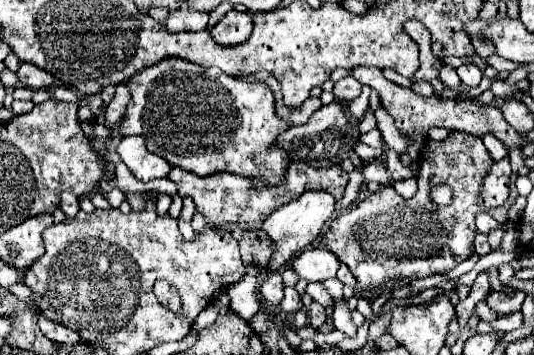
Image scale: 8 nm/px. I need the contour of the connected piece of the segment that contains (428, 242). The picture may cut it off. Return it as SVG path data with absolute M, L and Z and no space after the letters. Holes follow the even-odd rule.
M452 131L444 141L426 139L418 165L418 191L412 199L400 197L394 187L382 187L356 207L344 211L324 233L322 245L348 265L356 277L358 291L380 287L394 277L424 279L436 273L444 275L474 253L474 217L481 211L476 197L492 165L482 137ZM438 183L452 187L452 205L438 207L430 201L430 189Z

